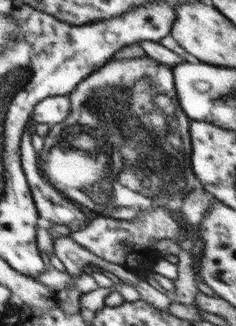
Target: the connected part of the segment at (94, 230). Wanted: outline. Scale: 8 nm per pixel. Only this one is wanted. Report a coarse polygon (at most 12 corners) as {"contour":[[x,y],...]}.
{"contour":[[177,208],[130,220],[91,216],[69,236],[95,256],[147,273],[153,244],[185,236]]}

